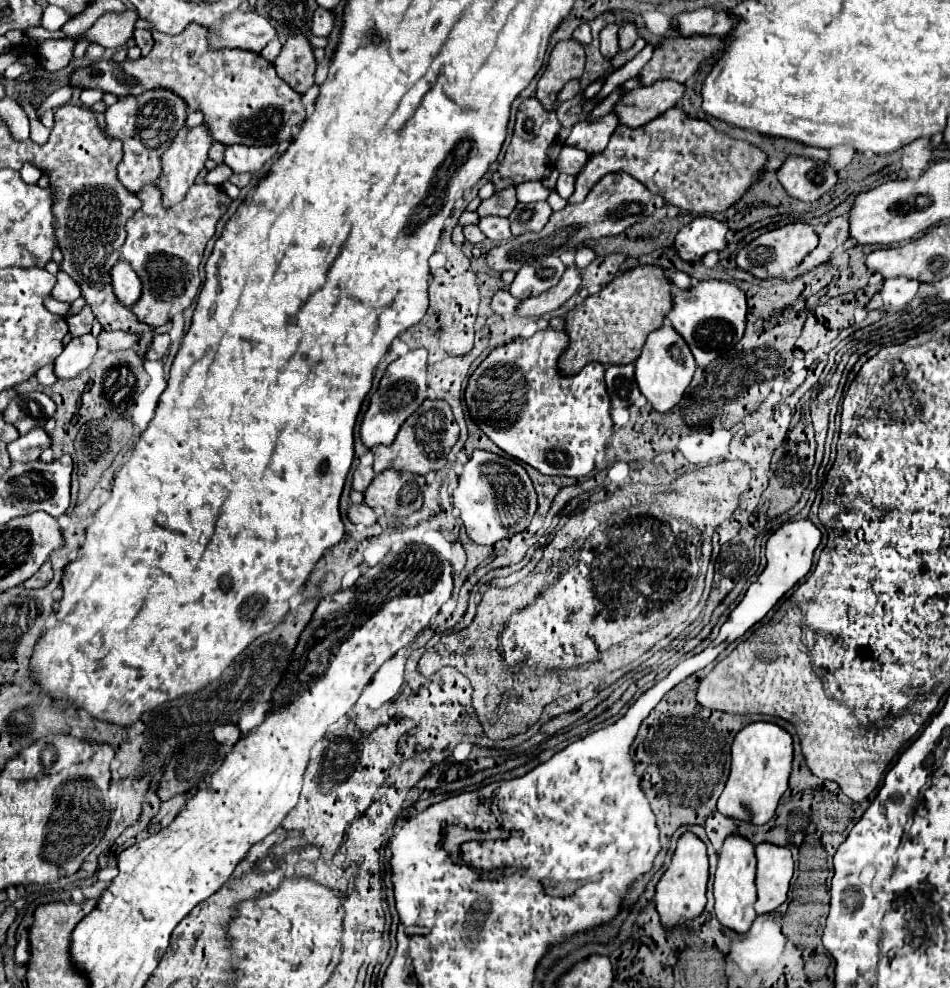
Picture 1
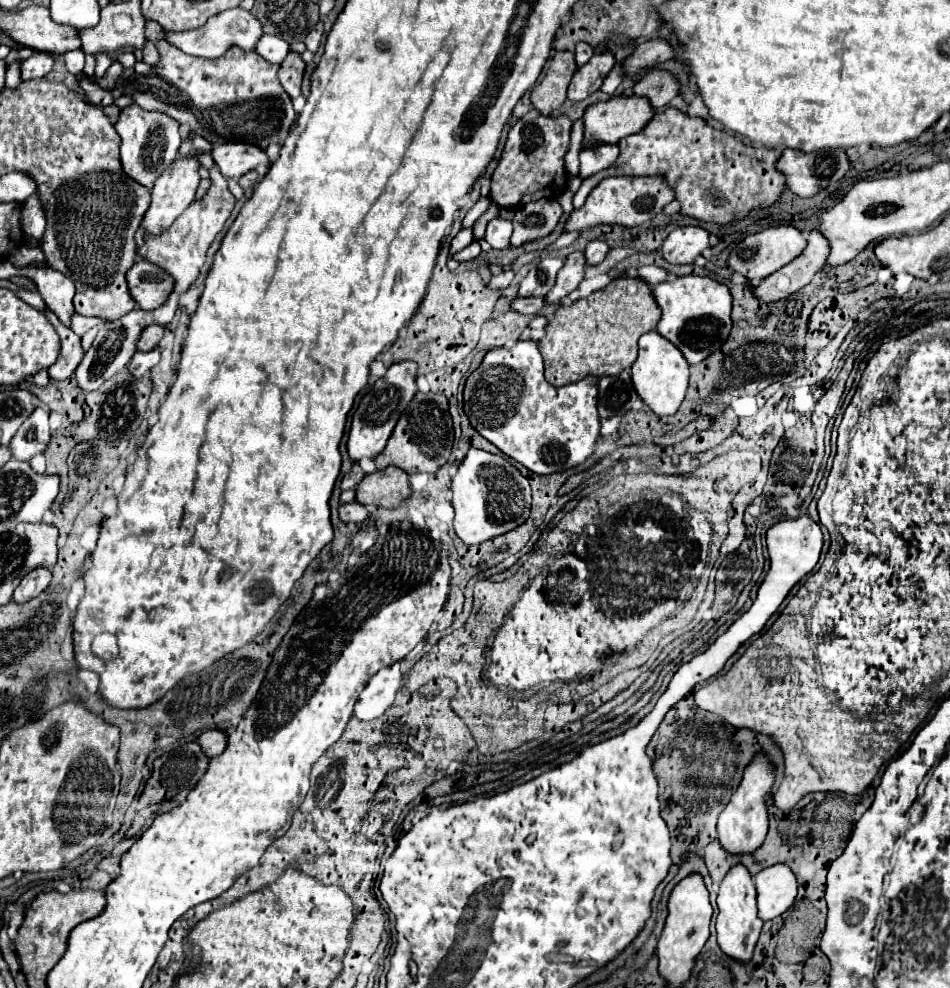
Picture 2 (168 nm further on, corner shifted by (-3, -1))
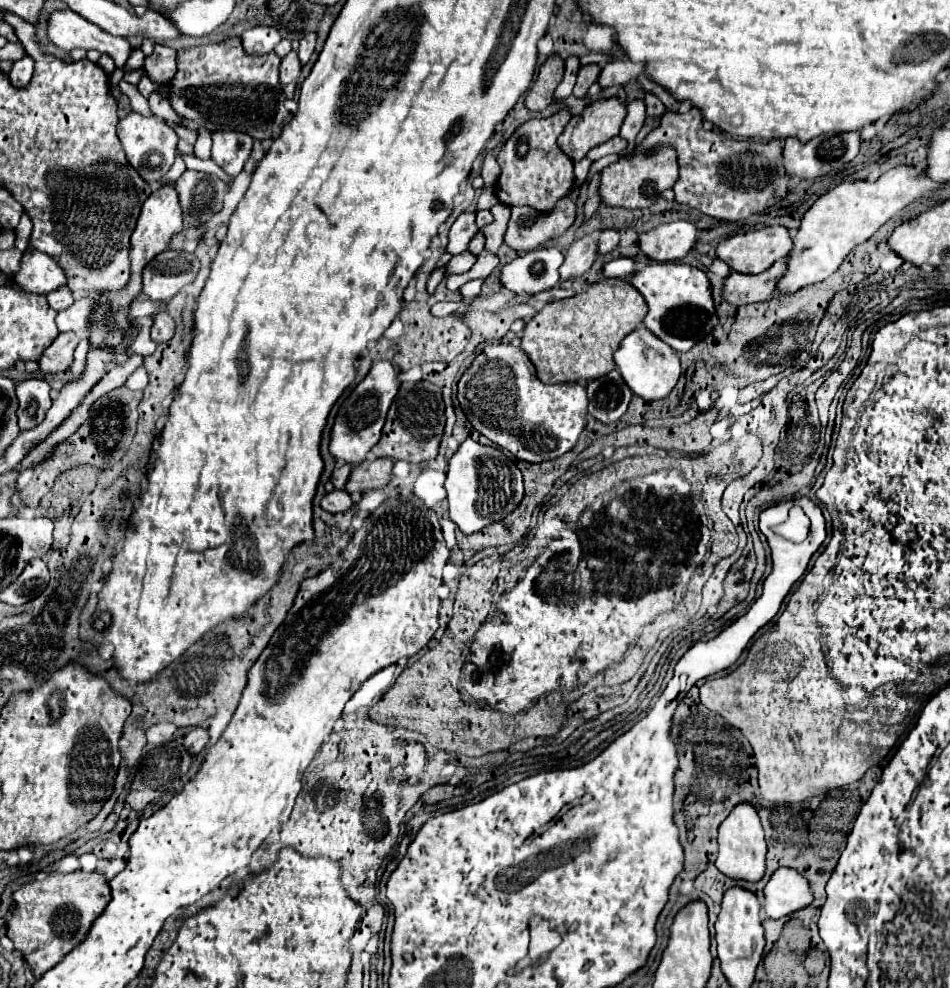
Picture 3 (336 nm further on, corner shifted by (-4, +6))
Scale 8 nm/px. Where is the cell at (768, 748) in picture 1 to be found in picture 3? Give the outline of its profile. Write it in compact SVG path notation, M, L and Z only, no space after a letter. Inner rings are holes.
M739 802L733 806L729 816L719 826L719 854L715 866L731 876L743 880L759 880L765 874L765 832L757 814L757 808L751 802Z

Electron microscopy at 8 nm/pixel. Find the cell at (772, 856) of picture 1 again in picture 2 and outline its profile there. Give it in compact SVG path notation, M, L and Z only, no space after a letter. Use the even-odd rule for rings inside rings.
M772 865L762 869L756 877L756 893L758 893L758 917L762 921L770 921L784 911L788 911L798 895L798 885L792 869L788 865Z

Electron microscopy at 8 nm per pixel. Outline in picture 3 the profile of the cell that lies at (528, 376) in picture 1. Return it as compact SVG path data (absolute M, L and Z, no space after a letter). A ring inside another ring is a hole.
M509 342L489 344L483 348L483 352L473 360L473 364L461 376L457 398L467 420L473 424L475 430L479 430L493 444L509 450L513 456L525 462L545 462L567 454L577 444L581 432L587 426L587 420L585 420L587 406L589 406L587 386L581 382L565 382L555 386L543 384L537 378L535 366L529 360L529 356L523 352L523 348L513 346Z

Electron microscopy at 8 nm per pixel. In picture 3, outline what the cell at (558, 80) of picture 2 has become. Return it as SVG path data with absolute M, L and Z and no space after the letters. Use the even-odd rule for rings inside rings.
M551 54L547 62L539 68L537 80L525 98L529 110L545 110L553 102L555 88L559 86L565 72L565 60L559 54Z

